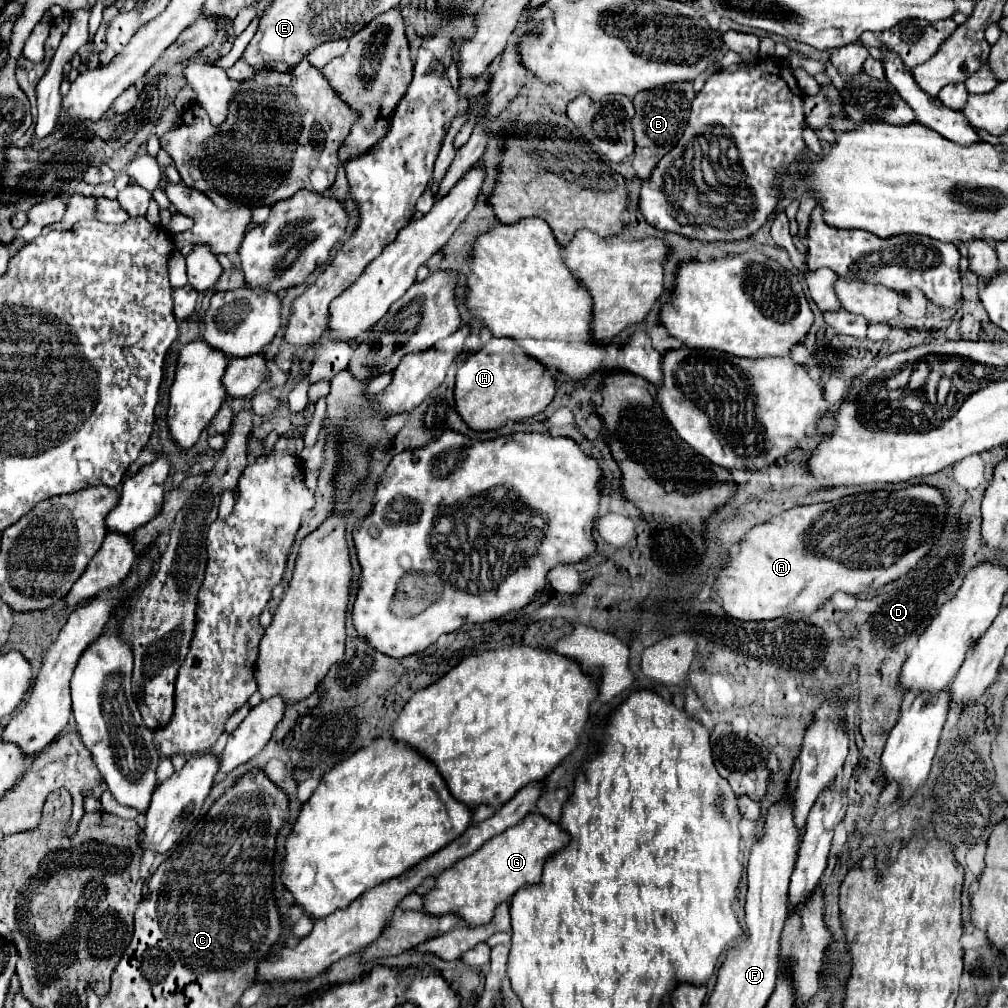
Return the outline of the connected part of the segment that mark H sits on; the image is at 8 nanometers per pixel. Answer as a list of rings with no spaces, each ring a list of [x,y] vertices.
[[[493,338],[481,350],[471,354],[457,370],[455,410],[475,432],[491,432],[505,422],[531,418],[547,408],[555,396],[555,376],[529,358],[513,340]]]

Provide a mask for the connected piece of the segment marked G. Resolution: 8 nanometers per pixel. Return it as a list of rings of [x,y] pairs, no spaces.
[[[527,814],[523,822],[497,834],[475,854],[459,860],[451,870],[443,870],[443,874],[435,878],[433,890],[423,896],[423,910],[435,916],[455,914],[469,926],[487,924],[501,902],[507,902],[521,886],[537,884],[541,880],[545,858],[567,846],[567,842],[569,836],[559,824],[543,818],[541,814]]]

